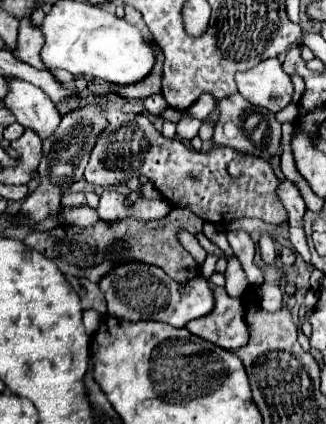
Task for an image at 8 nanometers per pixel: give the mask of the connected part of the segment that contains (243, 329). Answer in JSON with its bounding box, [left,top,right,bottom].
[186,287,248,351]

